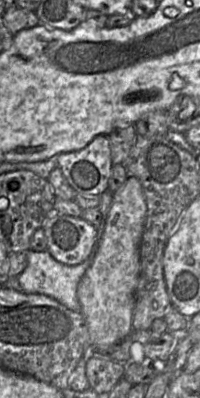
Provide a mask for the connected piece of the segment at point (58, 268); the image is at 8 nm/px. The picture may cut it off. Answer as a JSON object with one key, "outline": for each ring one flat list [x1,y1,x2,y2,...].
{"outline":[[109,189,101,194,101,202,98,208,101,212,102,219,99,227,97,227,97,236,92,252,89,258,87,258,84,262,78,265,66,265,54,259,47,249,42,252,33,251,31,249,26,251,26,256,28,259,27,267,17,277,24,293,44,294,57,300,72,311,78,312,81,310,81,305,77,297,77,287,84,273,92,264,99,249,112,200,113,192,111,192]]}

